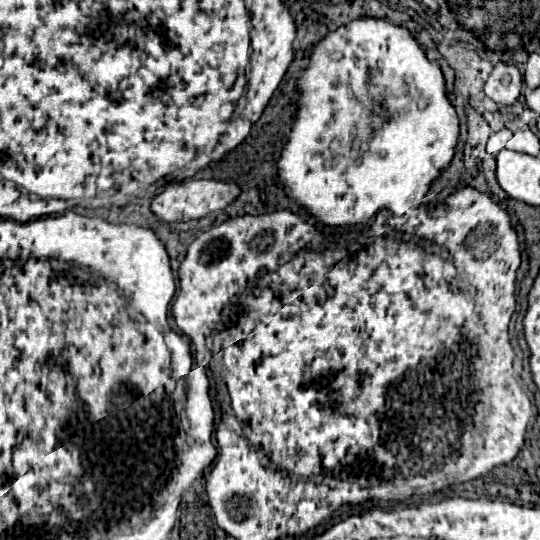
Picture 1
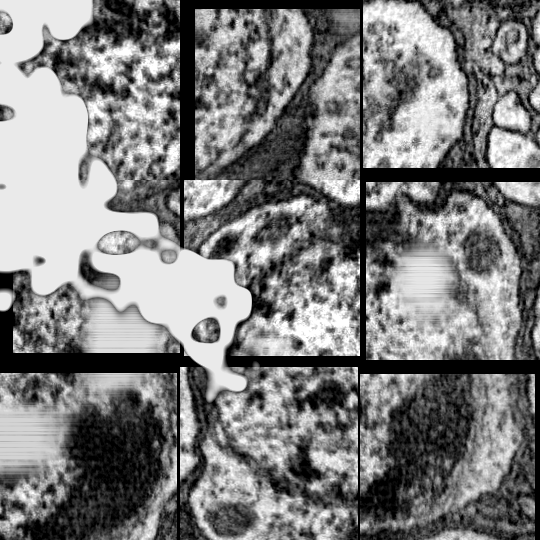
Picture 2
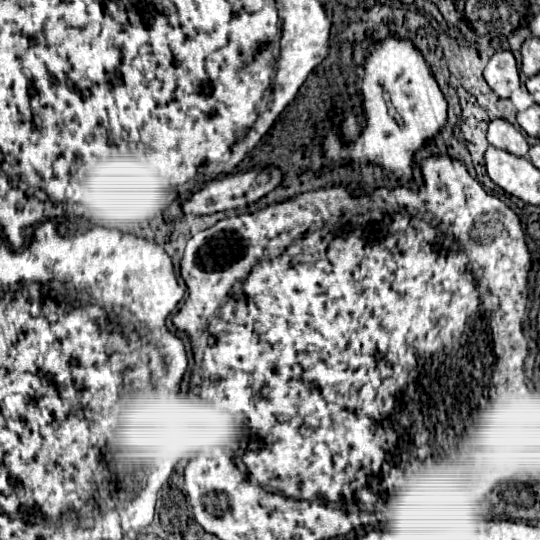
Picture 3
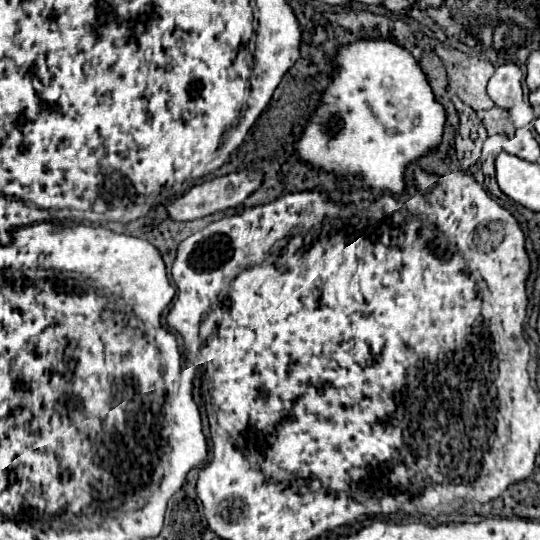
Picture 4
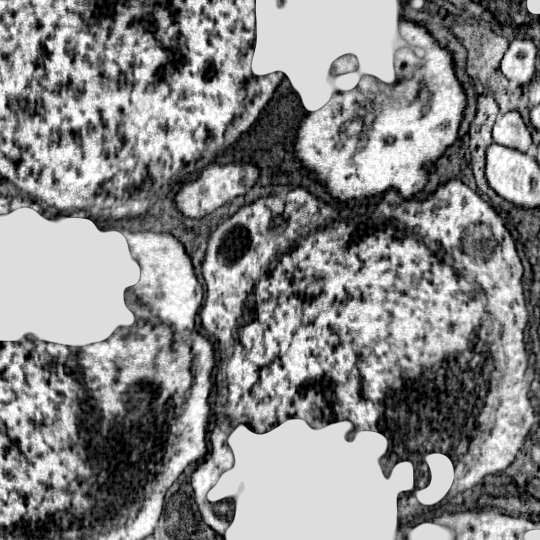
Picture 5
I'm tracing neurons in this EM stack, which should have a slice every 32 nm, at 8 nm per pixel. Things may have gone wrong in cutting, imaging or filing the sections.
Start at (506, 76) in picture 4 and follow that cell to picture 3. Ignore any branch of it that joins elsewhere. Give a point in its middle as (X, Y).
(500, 73)

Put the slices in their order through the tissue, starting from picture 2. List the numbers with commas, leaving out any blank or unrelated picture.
2, 1, 5, 4, 3

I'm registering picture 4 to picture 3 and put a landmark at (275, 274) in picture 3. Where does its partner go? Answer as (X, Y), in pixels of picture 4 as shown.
(257, 277)

